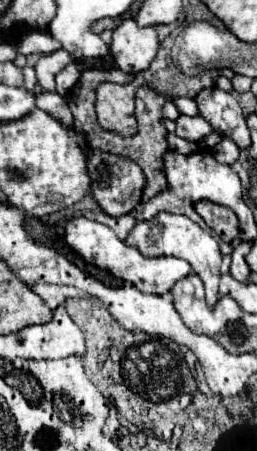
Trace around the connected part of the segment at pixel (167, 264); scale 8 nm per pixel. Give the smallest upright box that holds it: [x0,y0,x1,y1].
[65,217,191,295]

